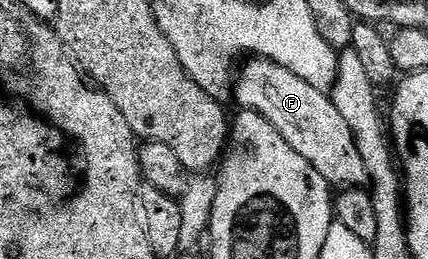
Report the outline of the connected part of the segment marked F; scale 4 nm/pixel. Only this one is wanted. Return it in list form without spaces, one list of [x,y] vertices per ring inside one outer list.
[[[253,57],[244,65],[235,81],[235,101],[237,97],[241,109],[263,115],[263,119],[267,119],[267,123],[271,123],[275,131],[279,131],[279,135],[283,135],[283,139],[287,139],[287,143],[291,143],[291,147],[323,175],[330,187],[355,189],[368,186],[367,167],[363,155],[359,155],[355,135],[326,90],[311,87],[311,83],[299,79],[295,71],[266,57]]]

